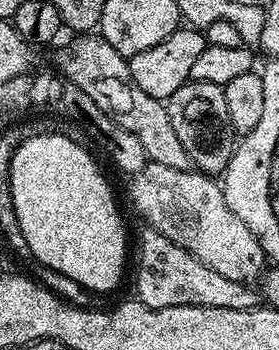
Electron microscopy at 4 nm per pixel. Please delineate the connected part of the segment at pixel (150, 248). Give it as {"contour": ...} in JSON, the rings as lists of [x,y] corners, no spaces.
{"contour":[[[147,230],[139,244],[139,273],[135,276],[138,303],[144,308],[172,308],[191,304],[193,307],[247,308],[252,303],[248,285],[240,280],[217,274],[189,250],[177,246],[165,234]]]}

